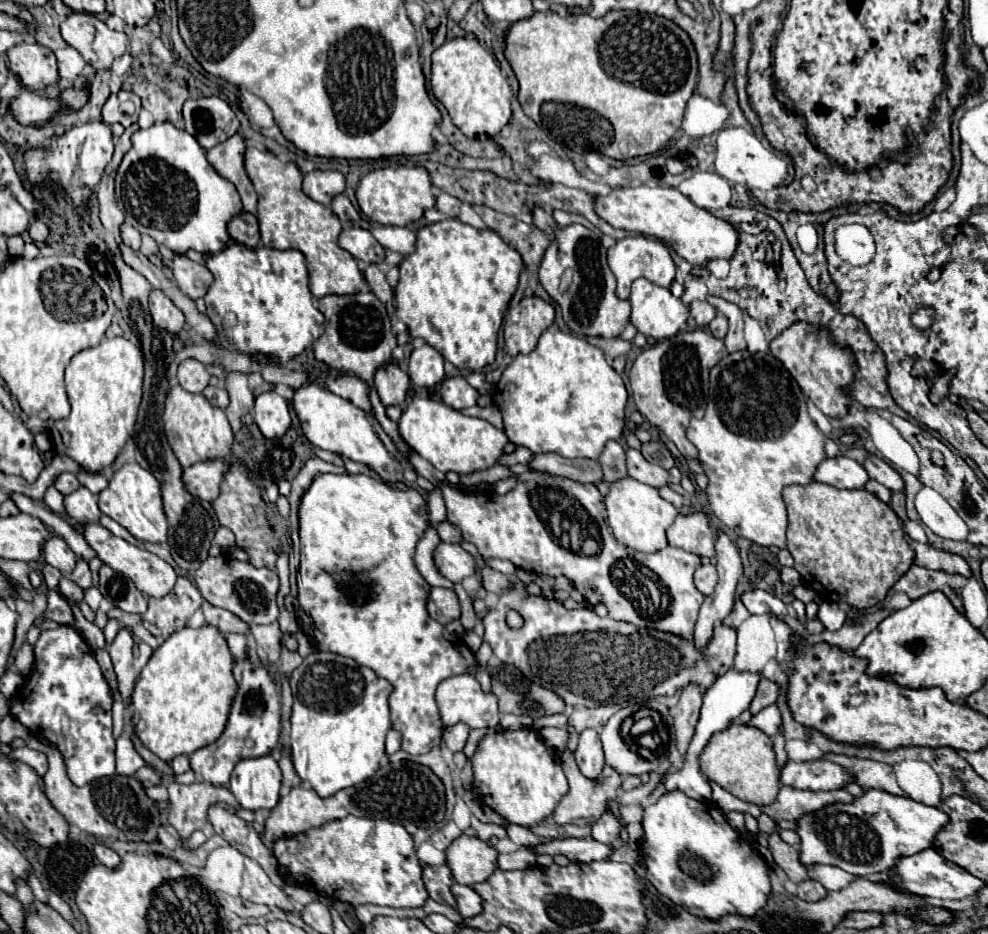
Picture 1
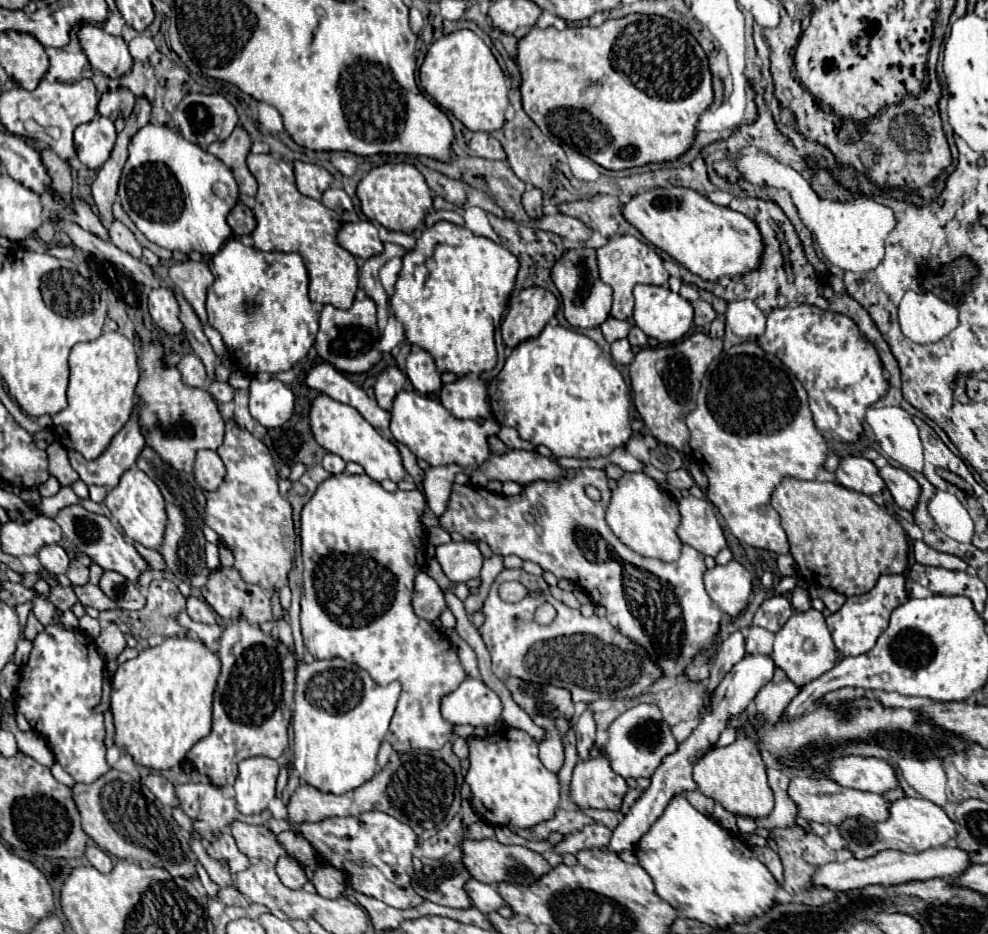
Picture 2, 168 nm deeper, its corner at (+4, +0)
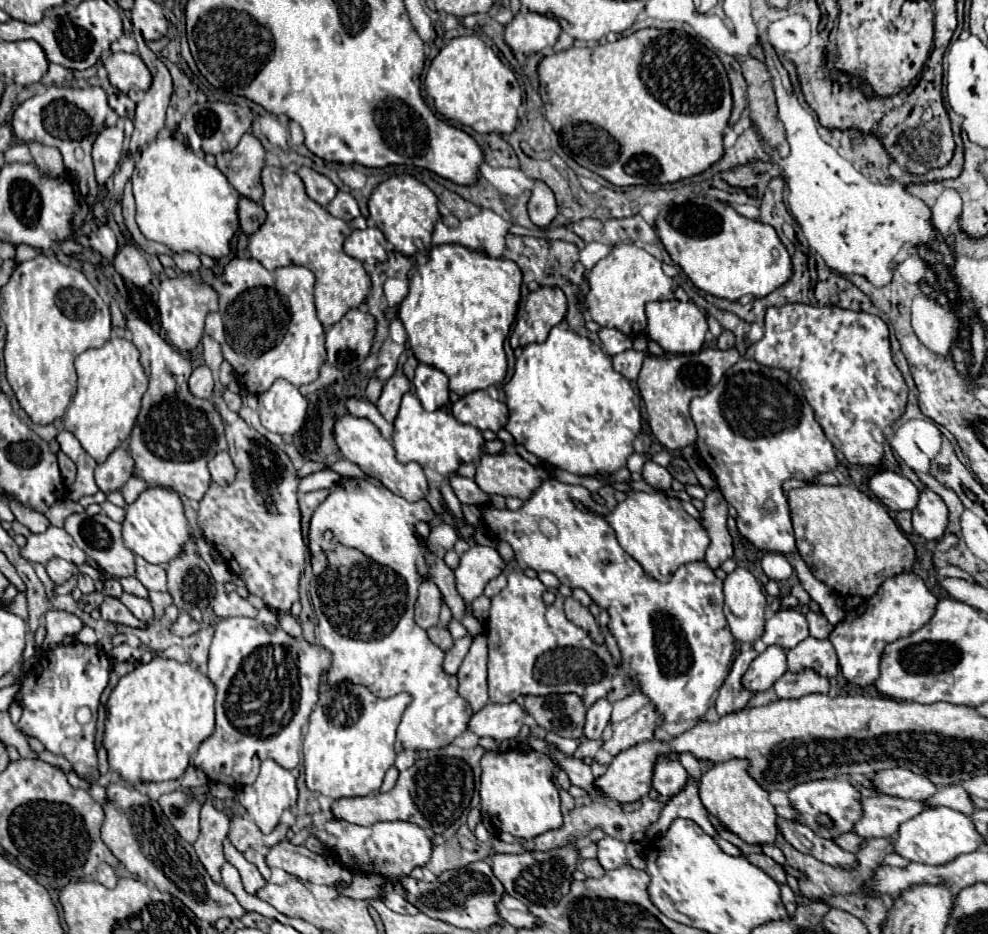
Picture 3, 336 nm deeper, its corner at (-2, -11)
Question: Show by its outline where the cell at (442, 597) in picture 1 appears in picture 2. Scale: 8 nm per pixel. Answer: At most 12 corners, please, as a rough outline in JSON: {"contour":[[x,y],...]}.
{"contour":[[421,571],[415,577],[413,609],[435,621],[447,609],[445,593]]}

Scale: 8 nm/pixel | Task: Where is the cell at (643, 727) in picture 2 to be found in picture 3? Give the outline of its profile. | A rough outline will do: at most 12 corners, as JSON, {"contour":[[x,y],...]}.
{"contour":[[661,758],[653,788],[667,800],[687,786],[679,760]]}

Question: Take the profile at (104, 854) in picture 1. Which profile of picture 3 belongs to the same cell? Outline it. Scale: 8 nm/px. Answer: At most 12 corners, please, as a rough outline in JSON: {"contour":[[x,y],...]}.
{"contour":[[109,864],[97,866],[97,880],[107,888],[115,888],[117,876]]}

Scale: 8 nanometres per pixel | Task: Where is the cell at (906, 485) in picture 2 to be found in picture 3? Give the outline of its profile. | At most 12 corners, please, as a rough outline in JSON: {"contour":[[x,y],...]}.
{"contour":[[933,490],[921,492],[913,528],[925,540],[941,540],[949,510]]}

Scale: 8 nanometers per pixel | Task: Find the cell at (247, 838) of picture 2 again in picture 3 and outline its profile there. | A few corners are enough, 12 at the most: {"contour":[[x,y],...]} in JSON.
{"contour":[[273,846],[271,868],[281,868],[303,882],[351,884],[351,870],[325,856],[293,846]]}

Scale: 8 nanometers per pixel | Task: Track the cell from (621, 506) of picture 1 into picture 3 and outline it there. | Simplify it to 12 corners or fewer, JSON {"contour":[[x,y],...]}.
{"contour":[[663,492],[605,518],[659,582],[705,558],[705,528]]}

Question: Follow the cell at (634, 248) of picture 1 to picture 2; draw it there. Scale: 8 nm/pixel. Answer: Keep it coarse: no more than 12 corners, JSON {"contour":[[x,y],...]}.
{"contour":[[631,235],[597,249],[613,289],[611,317],[632,320],[637,283],[669,279],[655,249]]}

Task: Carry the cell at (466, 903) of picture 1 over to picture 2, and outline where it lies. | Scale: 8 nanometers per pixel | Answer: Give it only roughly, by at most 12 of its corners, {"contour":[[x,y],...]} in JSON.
{"contour":[[469,879],[465,891],[481,913],[503,905],[497,889]]}

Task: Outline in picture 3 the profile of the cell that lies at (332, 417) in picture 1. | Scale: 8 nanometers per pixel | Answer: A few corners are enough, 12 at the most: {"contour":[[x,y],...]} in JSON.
{"contour":[[343,416],[335,440],[347,460],[409,502],[429,486],[401,464],[369,420]]}

